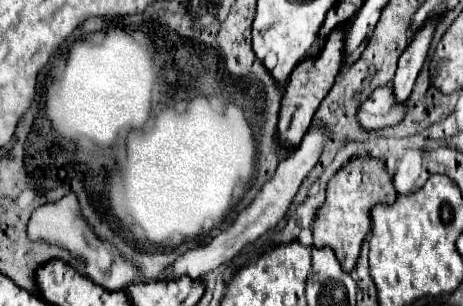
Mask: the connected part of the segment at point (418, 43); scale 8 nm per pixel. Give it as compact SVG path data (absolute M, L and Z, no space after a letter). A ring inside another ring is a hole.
M434 17L424 27L420 27L420 31L416 31L412 41L408 43L408 49L400 57L396 75L392 79L394 95L398 101L404 101L410 97L414 83L418 79L418 73L424 67L424 61L426 61L426 55L428 55L428 49L430 49L430 43L434 39L434 31L436 31L440 19L442 17Z

